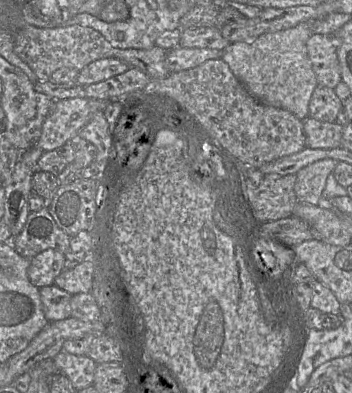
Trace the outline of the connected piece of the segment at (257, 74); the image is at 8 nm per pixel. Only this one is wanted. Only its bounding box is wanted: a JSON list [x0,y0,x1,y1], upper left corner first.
[221,22,318,120]

